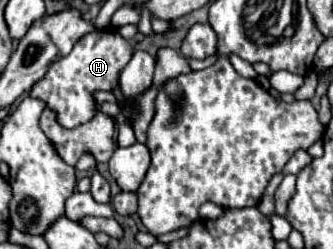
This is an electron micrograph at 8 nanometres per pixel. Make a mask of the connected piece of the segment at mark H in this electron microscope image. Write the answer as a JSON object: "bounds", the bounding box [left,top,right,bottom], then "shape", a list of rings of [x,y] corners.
{"bounds":[29,28,133,128],"shape":[[[117,28],[93,30],[81,36],[67,56],[49,66],[47,74],[33,84],[29,96],[43,100],[45,106],[57,114],[57,122],[63,128],[77,128],[97,114],[97,102],[93,94],[119,86],[119,74],[127,66],[131,56],[133,44],[125,40]]]}

